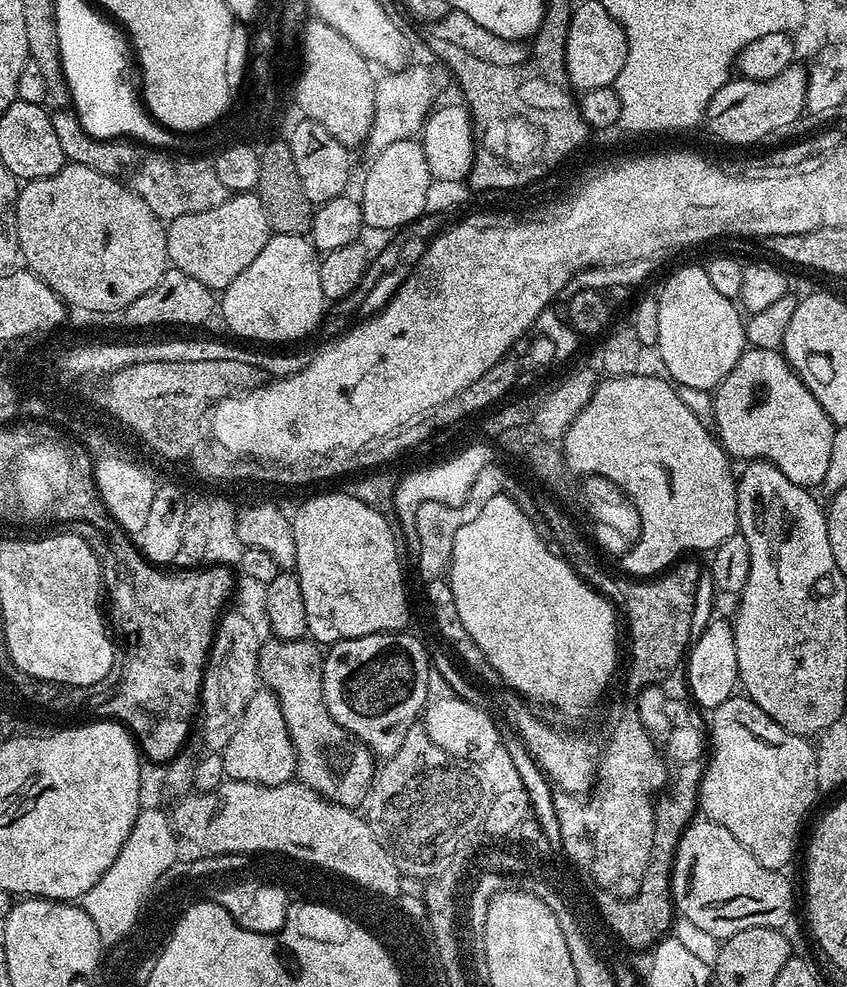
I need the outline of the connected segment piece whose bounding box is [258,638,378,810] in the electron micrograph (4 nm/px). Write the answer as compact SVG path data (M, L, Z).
M268 638L261 643L258 680L278 698L282 718L286 718L286 730L296 751L296 776L299 783L330 802L356 810L365 803L378 764L365 744L334 722L324 701L323 669L321 649L311 639Z

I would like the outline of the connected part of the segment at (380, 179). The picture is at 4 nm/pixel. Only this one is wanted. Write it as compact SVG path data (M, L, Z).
M413 138L394 142L394 146L386 146L386 150L375 153L371 159L372 165L369 166L368 173L364 176L364 185L358 193L365 225L389 230L407 229L413 221L425 215L428 208L430 177L421 141Z

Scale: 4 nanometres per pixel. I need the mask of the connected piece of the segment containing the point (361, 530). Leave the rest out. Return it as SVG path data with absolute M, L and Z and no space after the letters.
M339 490L310 497L296 513L291 513L290 519L296 547L294 573L300 580L302 602L306 606L308 636L317 645L327 646L337 640L358 638L375 632L399 632L407 625L404 623L408 620L408 592L404 589L400 556L396 553L398 536L385 513L373 508L365 500Z

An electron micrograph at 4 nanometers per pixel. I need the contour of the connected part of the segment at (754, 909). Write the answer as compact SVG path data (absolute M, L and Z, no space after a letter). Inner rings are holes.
M696 818L676 847L676 861L672 863L672 902L683 919L694 922L694 926L706 930L706 934L714 934L721 942L738 934L738 930L750 930L754 926L784 930L792 916L792 884L784 875L783 871L762 866L726 826L718 826L707 818Z

